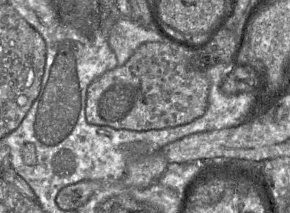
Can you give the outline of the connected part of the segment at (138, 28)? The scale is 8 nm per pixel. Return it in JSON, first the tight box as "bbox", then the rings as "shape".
{"bbox":[109,17,168,66],"shape":[[[120,17],[109,33],[109,45],[119,66],[124,65],[143,43],[168,41],[155,29],[143,27],[131,19]]]}

